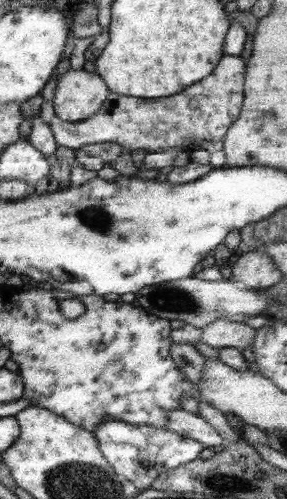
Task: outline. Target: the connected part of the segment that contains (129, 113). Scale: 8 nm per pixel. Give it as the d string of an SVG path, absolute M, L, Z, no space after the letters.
M225 53L211 75L180 94L145 99L111 92L98 114L82 123L61 120L55 116L49 128L58 146L75 151L93 143L109 142L129 151L143 149L146 152L159 152L181 148L187 153L205 150L212 154L223 150L227 132L243 110L246 69L247 64L241 55Z

